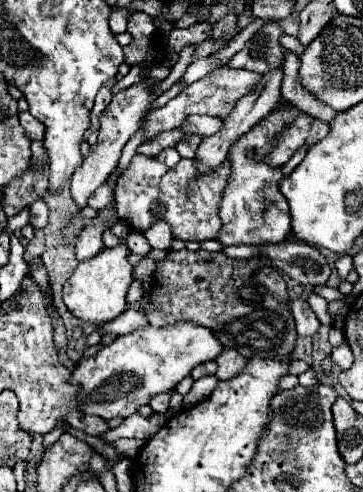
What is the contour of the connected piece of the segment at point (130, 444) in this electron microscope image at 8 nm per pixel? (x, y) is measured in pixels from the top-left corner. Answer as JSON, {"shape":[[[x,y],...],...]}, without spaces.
{"shape":[[[121,438],[118,439],[110,445],[114,446],[118,452],[122,452],[122,454],[128,454],[128,458],[134,458],[136,456],[136,452],[144,446],[143,441],[139,441],[133,438]]]}

